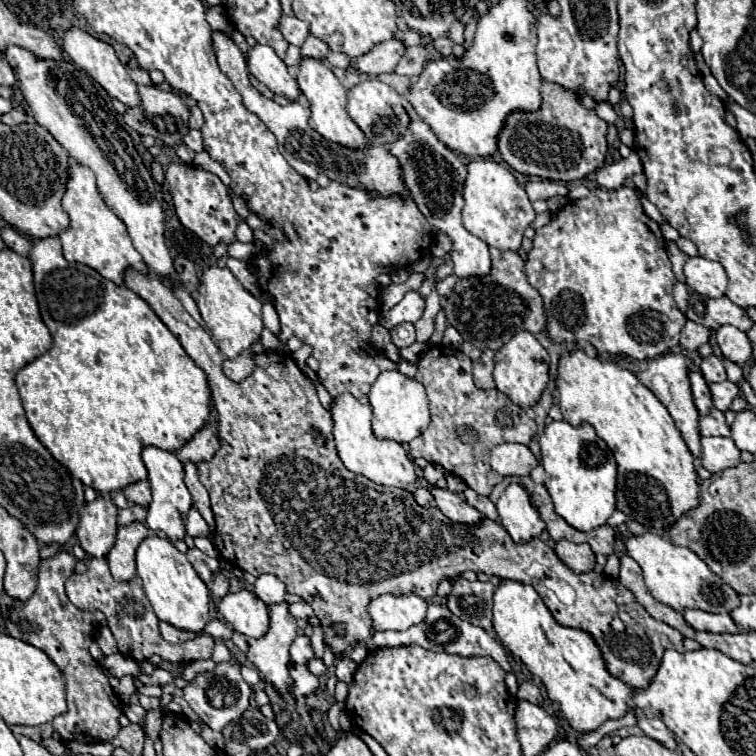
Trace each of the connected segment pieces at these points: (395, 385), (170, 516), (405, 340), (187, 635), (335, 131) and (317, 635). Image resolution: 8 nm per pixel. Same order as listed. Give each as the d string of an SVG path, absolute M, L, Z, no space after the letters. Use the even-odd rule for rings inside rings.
M400 371L380 373L368 393L368 399L374 409L372 429L374 435L380 439L394 439L406 445L414 437L418 437L430 423L430 409L428 409L428 397L424 385L418 383L416 379L402 375Z
M146 447L142 453L142 459L144 459L144 465L148 469L148 481L152 485L152 503L148 505L148 517L146 517L148 527L152 531L164 531L170 541L184 539L184 535L186 535L184 519L192 507L192 497L184 485L182 463L178 461L178 457L174 453L162 451L158 447Z
M402 323L402 325L396 325L392 329L388 329L390 333L390 339L396 347L408 347L416 341L414 337L414 325L412 323Z
M160 621L160 633L162 633L162 637L164 637L168 643L184 643L184 641L196 637L196 633L178 629L178 627L174 627L174 625L166 623L166 621Z
M304 57L300 61L300 69L298 69L296 81L298 81L302 93L306 95L306 99L310 101L310 109L312 109L310 127L314 131L318 131L322 137L326 137L326 139L330 139L334 143L340 143L344 147L364 149L368 145L368 141L366 141L364 133L360 131L360 127L348 117L348 111L346 111L346 89L340 85L340 81L328 69L328 65L324 65L318 59Z
M321 626L313 627L313 634L311 635L310 639L315 657L322 658L325 650L325 644Z

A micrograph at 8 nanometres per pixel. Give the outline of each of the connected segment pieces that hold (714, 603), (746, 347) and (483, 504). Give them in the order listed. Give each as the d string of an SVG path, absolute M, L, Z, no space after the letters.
M644 533L642 537L626 539L626 551L640 565L648 591L660 603L676 611L700 609L708 613L730 613L732 609L738 607L740 595L730 585L722 583L722 579L690 549L678 547L666 537Z
M722 325L716 331L716 339L722 349L722 355L726 359L730 359L732 363L744 365L746 361L752 359L752 343L744 331L740 331L732 325Z
M466 489L466 491L464 491L464 499L466 499L474 509L478 509L484 517L488 517L488 519L492 519L492 521L498 523L498 511L496 511L496 505L494 505L488 497L482 497L482 495L478 495L476 491Z

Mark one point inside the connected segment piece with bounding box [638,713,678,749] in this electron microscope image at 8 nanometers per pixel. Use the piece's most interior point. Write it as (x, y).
(654, 728)

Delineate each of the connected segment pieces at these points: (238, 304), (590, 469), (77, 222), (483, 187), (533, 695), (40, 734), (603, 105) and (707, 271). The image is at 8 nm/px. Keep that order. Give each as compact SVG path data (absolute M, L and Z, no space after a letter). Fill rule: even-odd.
M208 267L202 273L200 289L198 289L198 309L202 313L202 319L210 327L216 345L222 349L222 353L228 359L238 357L242 351L246 351L262 333L262 301L254 297L250 291L242 287L242 283L232 275L228 267Z
M550 421L540 437L542 459L546 469L546 489L554 501L556 513L578 531L592 531L608 521L616 509L616 461L608 445L596 435L590 423L578 427L568 421Z
M70 159L68 165L68 181L66 181L66 193L62 197L62 207L70 217L70 227L64 229L58 235L58 239L62 243L62 251L68 261L90 265L102 277L114 281L116 285L124 283L124 271L128 267L148 273L140 253L134 249L130 235L126 233L124 221L106 205L104 197L100 195L94 173L74 159Z
M472 159L466 163L466 181L462 189L464 197L464 209L462 219L464 227L480 237L486 245L496 247L500 251L518 251L524 229L534 221L536 213L532 209L532 203L524 191L524 187L518 185L516 177L502 167L494 159Z
M522 683L518 687L516 697L524 699L524 701L530 701L530 703L540 703L540 689L534 683Z
M50 723L36 725L36 727L22 727L22 725L14 725L14 727L12 727L12 733L14 733L14 735L26 735L26 737L30 737L30 739L34 739L34 741L42 741L42 739L50 737L52 731L54 731L54 729L52 729Z
M600 101L600 103L596 103L596 115L598 117L602 117L606 123L616 123L616 111L614 111L614 107L608 103L608 101Z
M700 255L690 257L684 265L684 275L686 283L700 295L722 297L726 293L728 277L718 261L710 261Z

